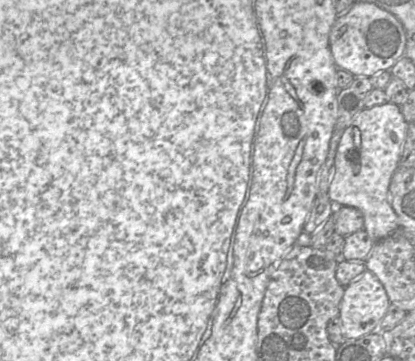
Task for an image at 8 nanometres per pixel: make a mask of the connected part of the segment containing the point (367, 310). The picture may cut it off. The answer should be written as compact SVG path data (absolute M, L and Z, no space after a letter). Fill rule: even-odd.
M366 269L344 289L338 316L344 337L353 339L382 332L380 323L390 305L383 284Z

